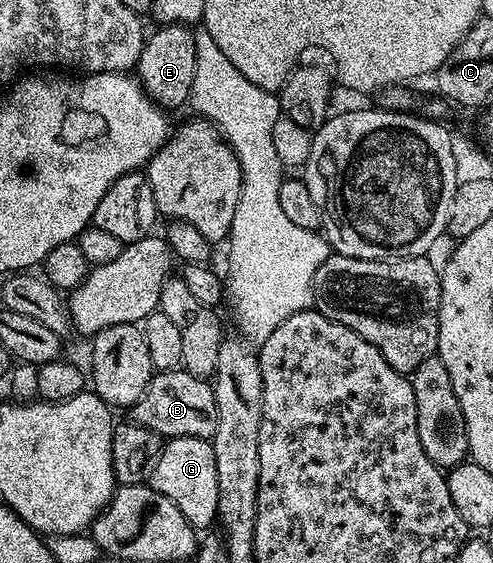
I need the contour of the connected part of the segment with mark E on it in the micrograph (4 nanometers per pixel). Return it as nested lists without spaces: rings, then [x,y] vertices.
[[[160,25],[147,34],[140,58],[136,60],[135,76],[144,87],[144,92],[165,110],[173,111],[191,98],[194,79],[194,31],[187,25]]]

